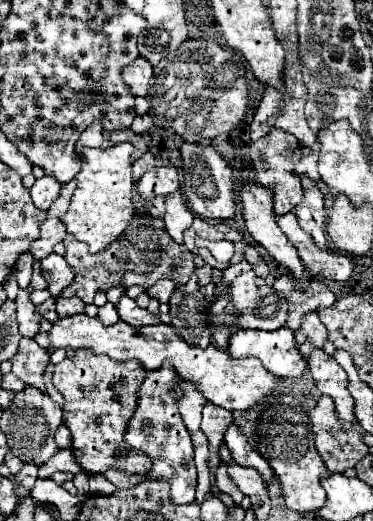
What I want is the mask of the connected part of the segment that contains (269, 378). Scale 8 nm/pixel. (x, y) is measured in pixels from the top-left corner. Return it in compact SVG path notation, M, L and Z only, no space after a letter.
M78 314L78 316L70 316L70 318L60 318L54 326L52 326L52 332L50 332L50 346L54 348L66 348L66 350L80 350L80 348L90 348L94 354L106 354L110 356L112 360L118 360L118 362L126 362L126 360L140 360L146 370L158 370L162 368L164 362L170 362L176 372L192 382L196 386L196 390L212 404L220 406L220 408L226 408L230 412L234 410L246 410L250 406L254 406L262 396L268 396L278 378L272 376L268 370L262 370L262 364L256 362L256 358L230 358L230 354L222 352L222 350L216 350L214 346L208 346L206 350L202 348L192 348L188 346L176 332L170 324L152 324L152 326L142 326L142 328L134 328L134 326L126 326L124 322L118 322L114 326L104 326L98 318L90 318L86 314Z

